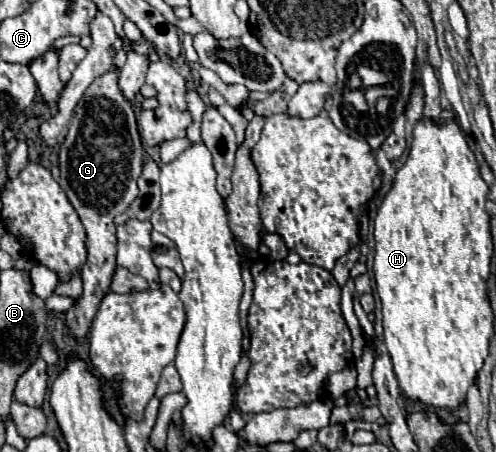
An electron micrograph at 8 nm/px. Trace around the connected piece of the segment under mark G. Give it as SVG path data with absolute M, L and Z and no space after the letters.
M112 68L108 74L96 78L90 88L84 92L84 98L80 100L80 104L76 106L76 116L72 118L68 130L66 130L66 138L60 144L60 188L66 192L70 204L74 206L74 210L78 212L82 226L86 230L86 262L82 266L82 280L84 280L84 294L80 296L78 304L74 308L70 308L66 312L66 324L70 328L70 332L76 338L86 338L90 324L98 312L98 304L102 300L102 296L110 290L110 282L112 282L112 274L116 268L116 226L114 226L114 218L122 212L126 212L126 208L132 204L132 200L138 196L138 186L136 180L142 172L142 142L140 142L140 134L136 130L136 118L134 118L134 110L130 106L130 102L122 96L120 88L118 88L118 70Z

